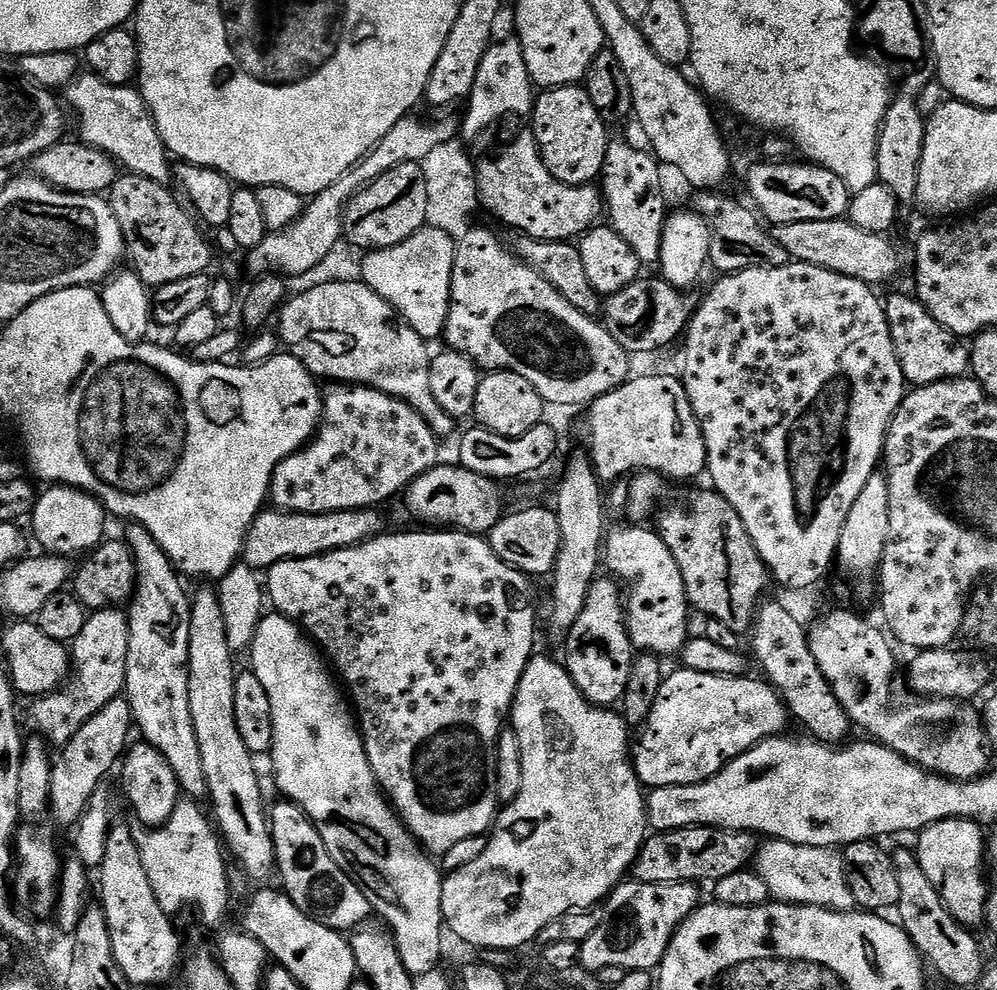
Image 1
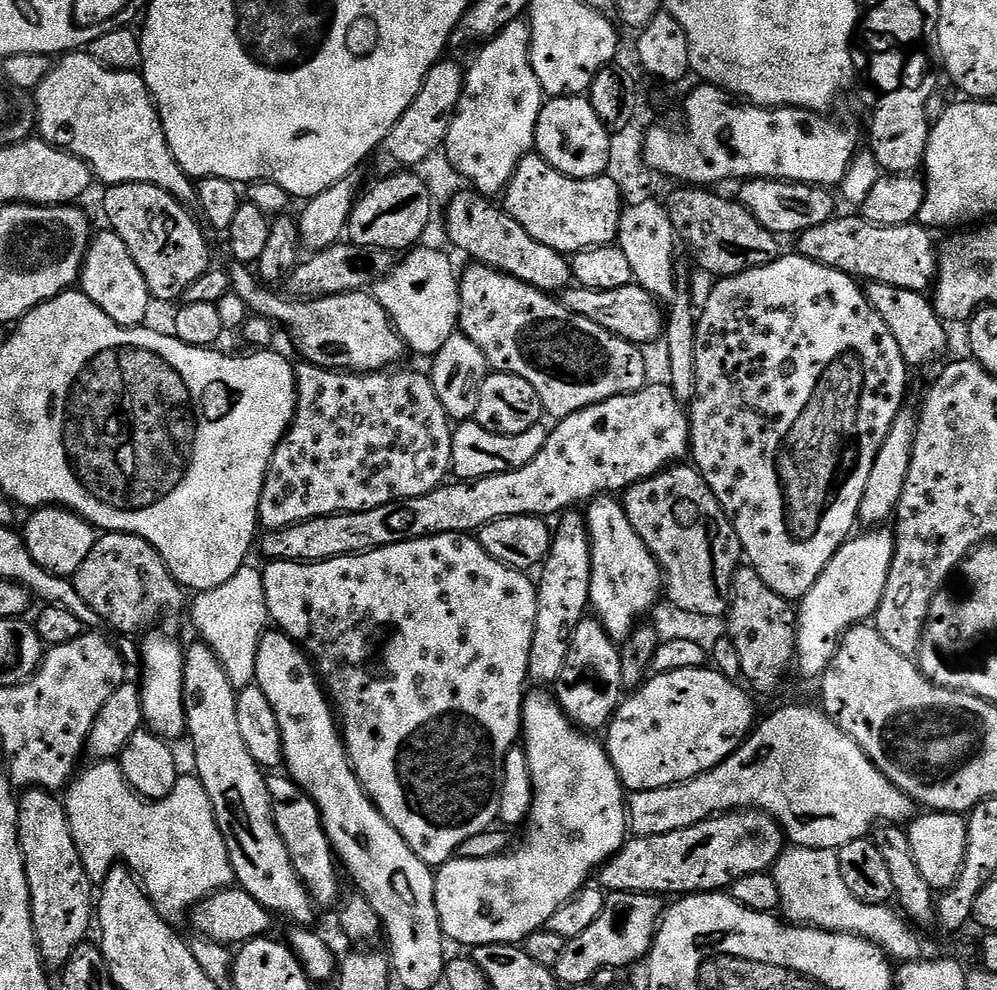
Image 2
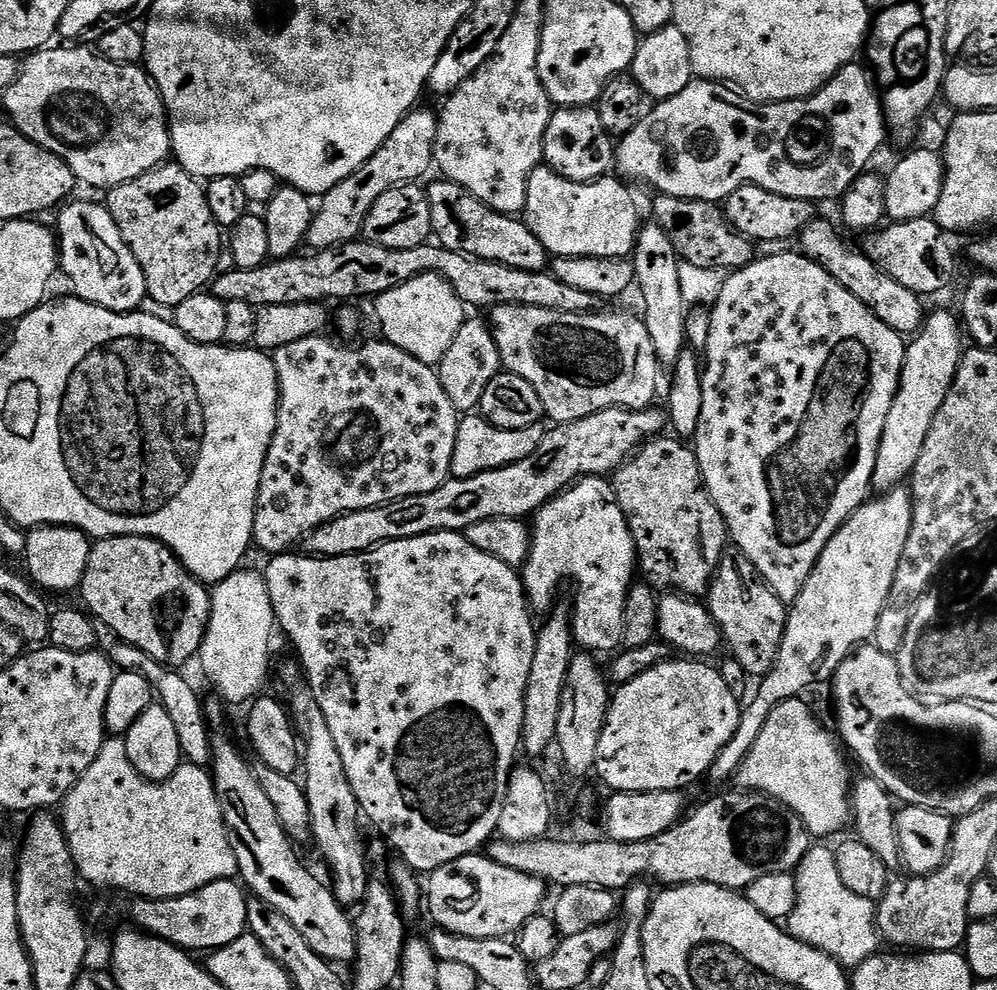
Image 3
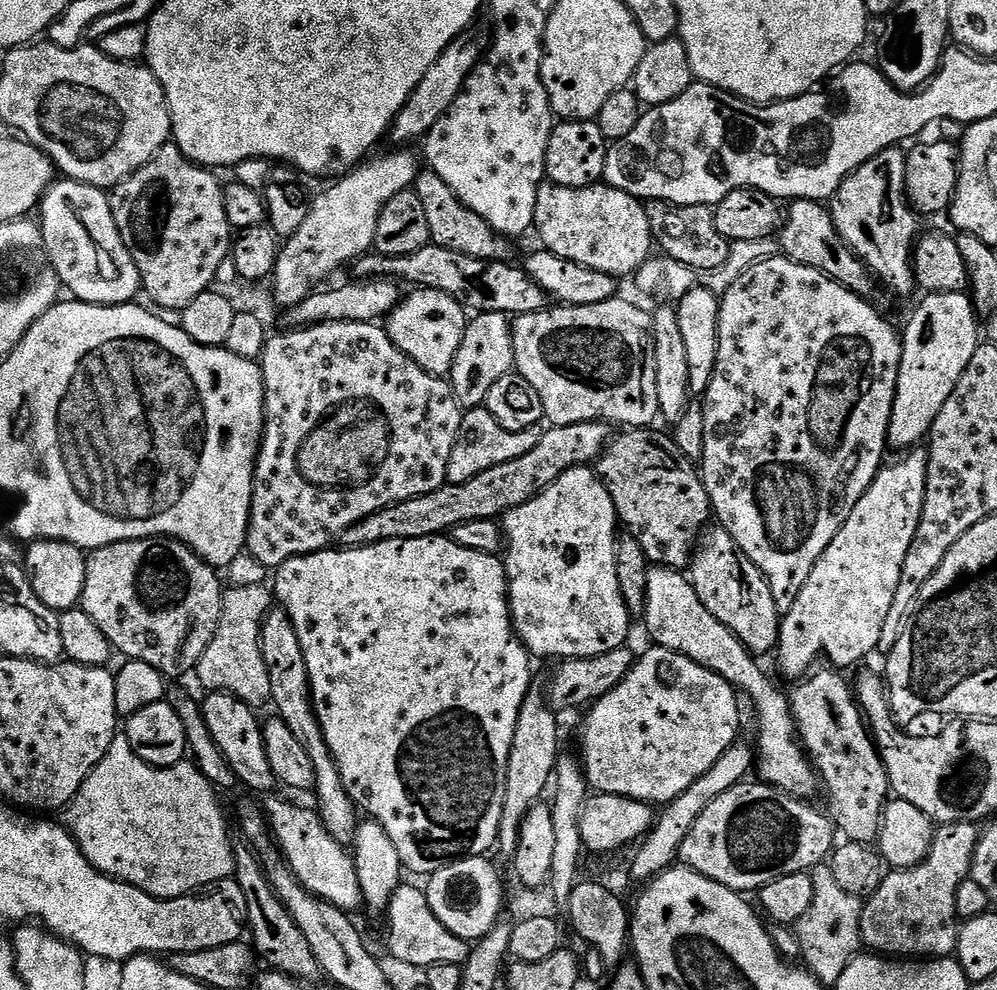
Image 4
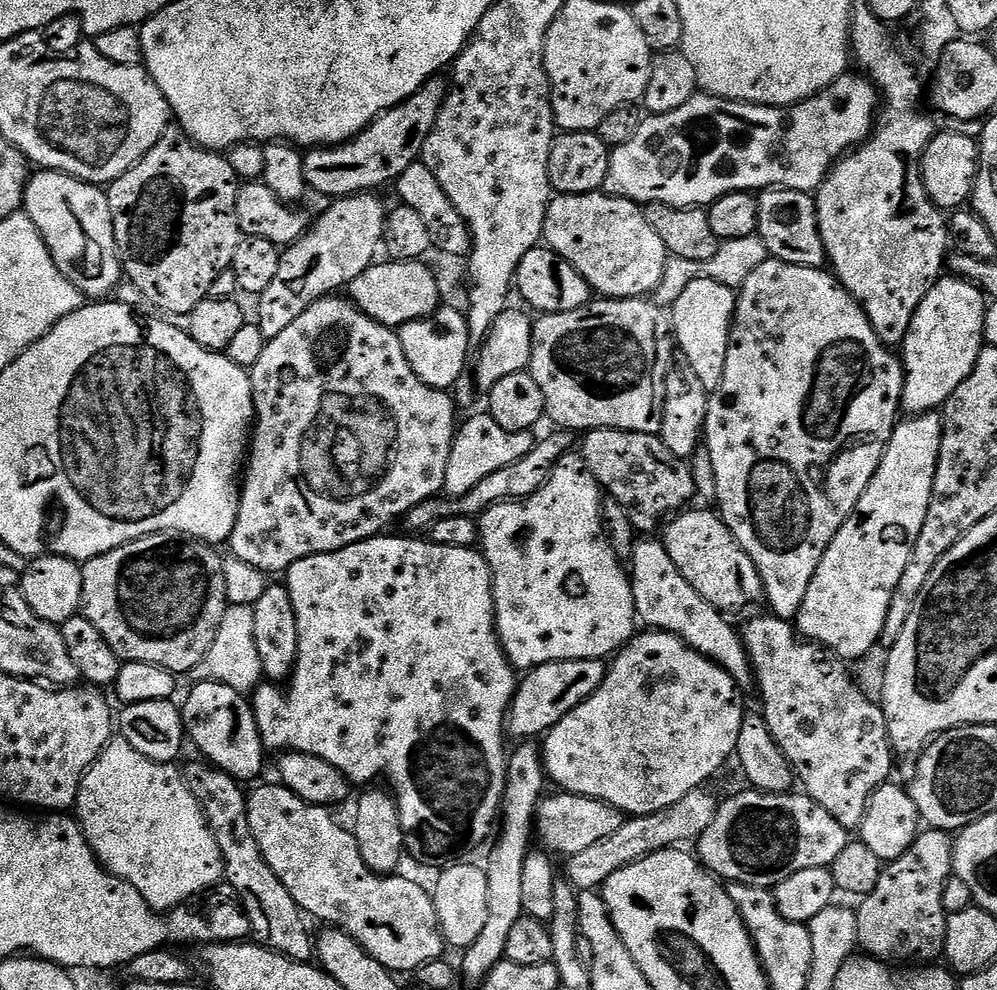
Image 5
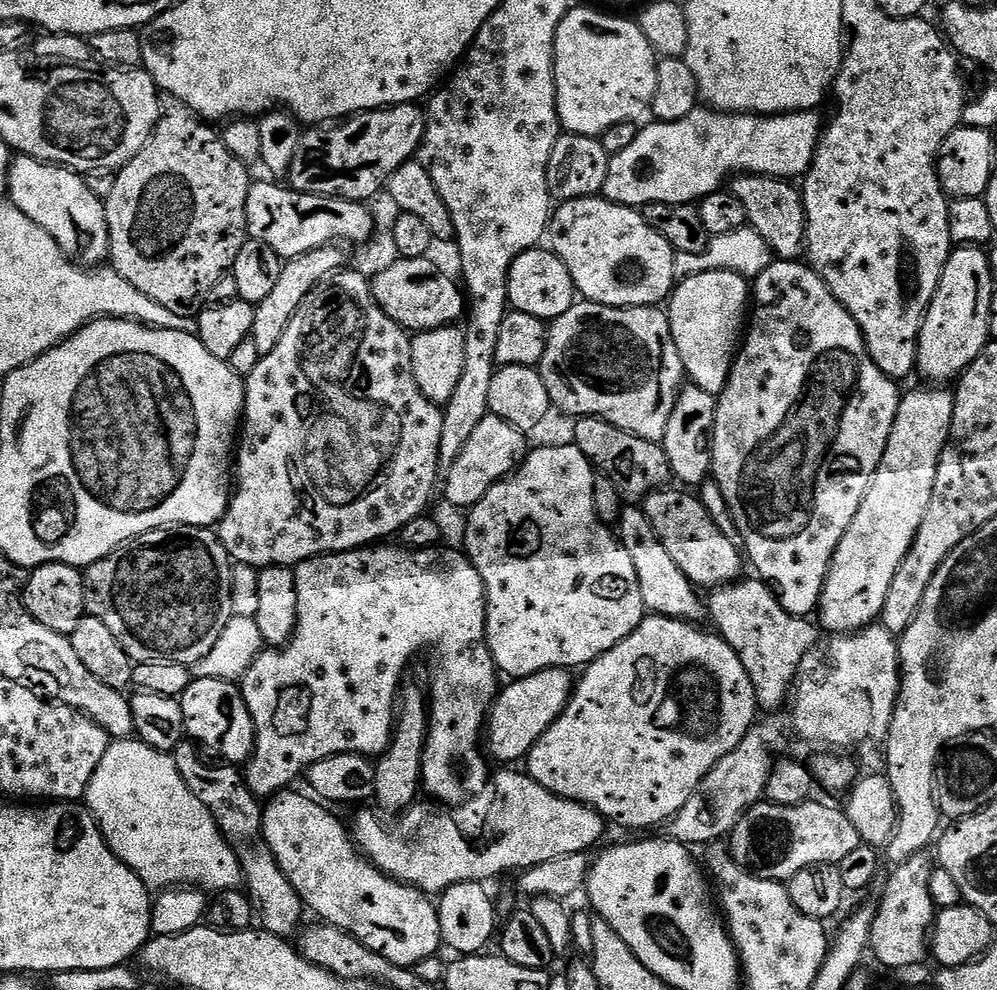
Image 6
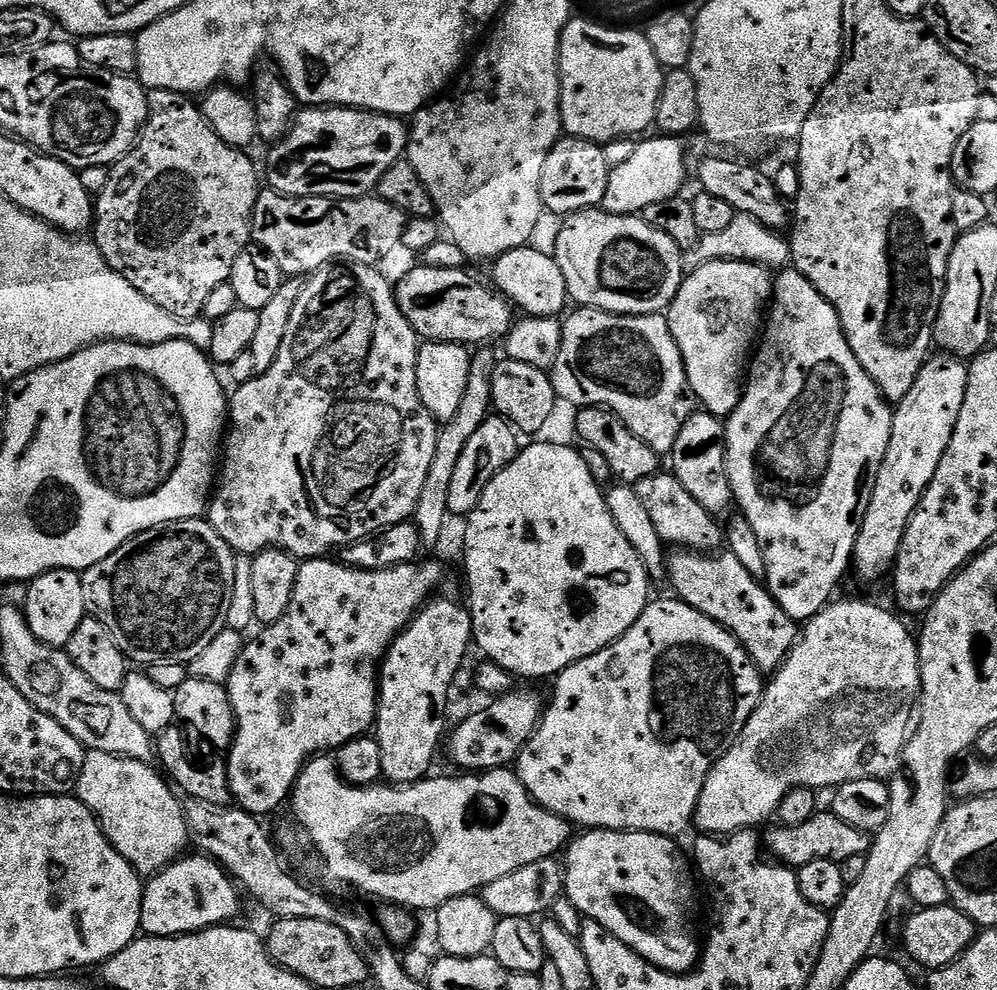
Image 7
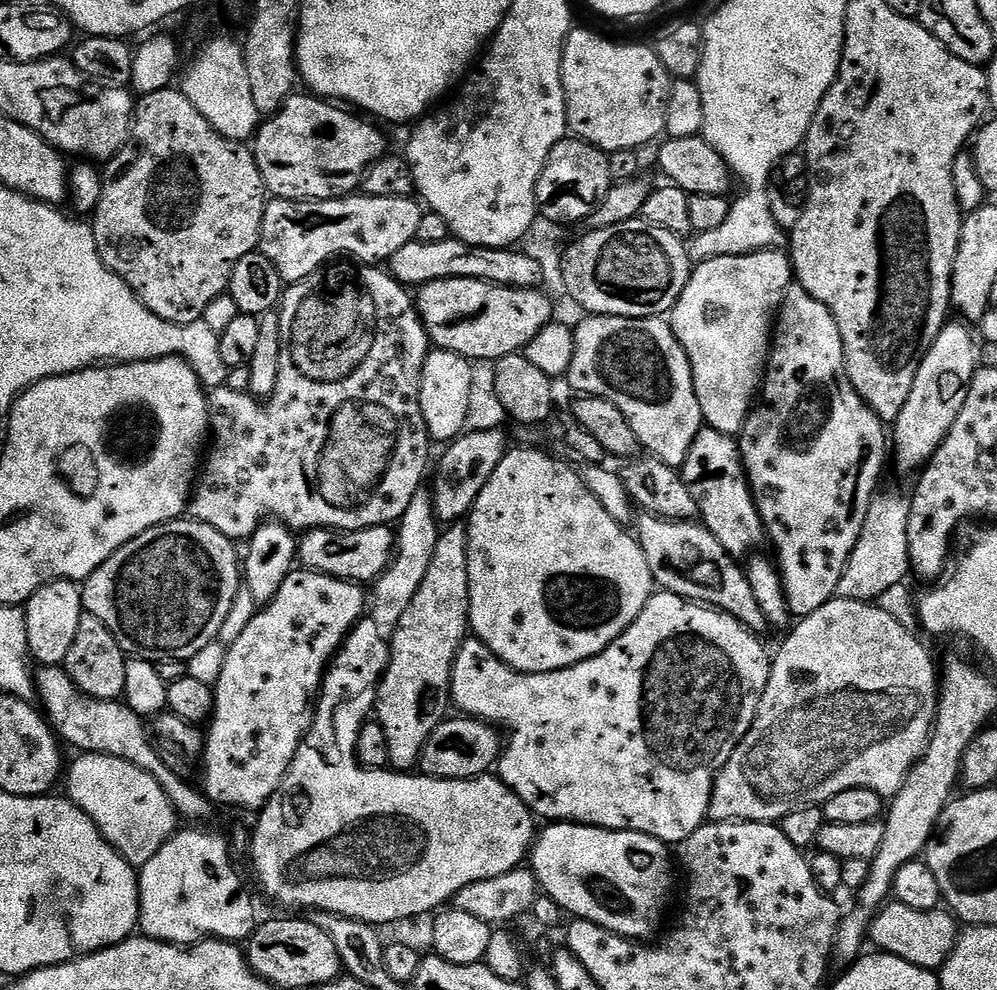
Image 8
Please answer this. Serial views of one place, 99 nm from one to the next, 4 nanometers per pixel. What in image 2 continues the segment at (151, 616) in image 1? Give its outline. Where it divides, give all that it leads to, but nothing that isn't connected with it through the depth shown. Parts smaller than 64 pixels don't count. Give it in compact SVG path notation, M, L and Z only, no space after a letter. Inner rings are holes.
M152 630L143 637L144 642L139 645L140 672L138 687L142 698L144 724L158 736L163 736L169 742L176 742L188 730L188 719L184 709L184 654L185 649L172 636L164 632Z

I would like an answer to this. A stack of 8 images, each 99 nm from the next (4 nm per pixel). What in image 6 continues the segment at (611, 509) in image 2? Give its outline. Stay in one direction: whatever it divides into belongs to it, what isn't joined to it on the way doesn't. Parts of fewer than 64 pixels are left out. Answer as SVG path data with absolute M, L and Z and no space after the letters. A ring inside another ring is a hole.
M574 442L567 443L556 444L553 448L533 447L524 457L524 463L511 476L496 483L470 509L467 513L467 523L462 528L464 531L463 551L478 570L478 574L482 574L484 593L488 599L484 639L488 642L492 661L496 663L497 669L503 675L504 672L508 675L508 678L538 674L547 668L583 669L602 654L609 652L614 646L618 646L618 642L622 642L629 636L644 621L646 615L646 609L642 602L642 590L638 590L638 574L634 570L634 562L630 562L630 554L626 554L624 545L620 543L617 533L609 525L599 520L598 512L594 508L596 472L586 458L586 454L582 454L579 446Z

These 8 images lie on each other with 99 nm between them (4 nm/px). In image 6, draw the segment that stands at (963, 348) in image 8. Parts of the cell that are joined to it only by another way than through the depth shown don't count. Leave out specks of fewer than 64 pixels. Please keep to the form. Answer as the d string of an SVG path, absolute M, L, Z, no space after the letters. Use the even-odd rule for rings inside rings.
M924 387L928 388L920 388L917 392L905 391L901 395L898 414L894 418L894 426L890 430L890 438L882 454L882 462L874 478L870 478L866 498L862 498L862 506L858 506L858 514L854 514L854 522L850 522L846 534L842 534L838 550L834 550L834 558L820 595L818 609L818 624L825 633L851 634L879 621L882 606L886 606L890 582L894 582L894 574L898 574L898 566L902 566L910 546L916 540L918 526L922 526L922 518L926 518L930 494L934 494L934 474L938 474L938 462L948 441L956 398L949 389L948 392L944 389L947 387Z

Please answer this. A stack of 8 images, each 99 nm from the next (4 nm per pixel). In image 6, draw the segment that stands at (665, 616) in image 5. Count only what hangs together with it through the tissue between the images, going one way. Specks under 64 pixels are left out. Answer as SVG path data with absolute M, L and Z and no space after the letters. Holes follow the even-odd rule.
M628 506L623 509L618 523L618 539L624 545L626 554L630 554L630 562L634 562L634 570L638 574L638 590L642 590L642 602L651 615L669 616L687 622L705 619L706 604L701 593L686 578L686 574L678 570L666 546L662 546L654 526L650 526L650 518L646 518L643 507Z

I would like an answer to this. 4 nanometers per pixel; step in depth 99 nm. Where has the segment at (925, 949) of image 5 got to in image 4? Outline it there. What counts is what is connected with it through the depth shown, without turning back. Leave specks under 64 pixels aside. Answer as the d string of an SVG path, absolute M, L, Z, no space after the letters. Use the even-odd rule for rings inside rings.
M971 820L939 825L932 833L930 854L912 868L897 868L884 877L882 886L863 901L860 909L860 939L865 949L892 958L948 958L956 951L960 924L956 915L958 886L972 875L974 854L978 850L981 833Z

